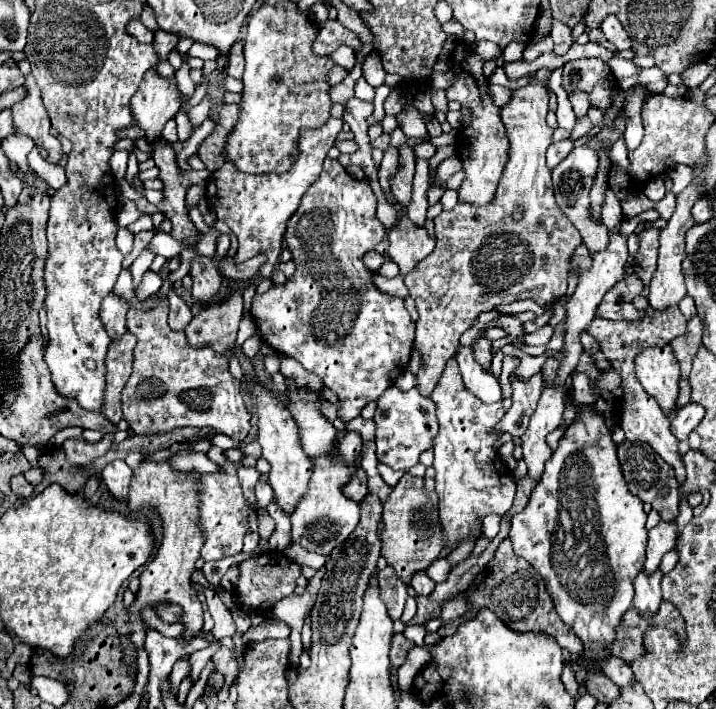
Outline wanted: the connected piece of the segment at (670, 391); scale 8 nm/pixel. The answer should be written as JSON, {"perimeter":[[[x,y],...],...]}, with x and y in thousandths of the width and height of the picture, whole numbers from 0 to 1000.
{"perimeter":[[[937,488],[929,491],[906,491],[890,502],[890,530],[909,556],[929,587],[946,578],[946,559],[948,559],[948,513],[940,508]]]}

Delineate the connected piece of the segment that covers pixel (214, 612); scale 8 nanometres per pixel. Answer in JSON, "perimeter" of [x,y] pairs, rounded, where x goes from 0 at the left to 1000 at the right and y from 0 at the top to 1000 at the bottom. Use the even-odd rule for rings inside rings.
{"perimeter":[[[270,824],[272,832],[281,832],[292,849],[292,863],[300,874],[300,886],[297,886],[297,900],[306,903],[306,900],[314,900],[314,897],[325,897],[328,894],[328,877],[323,872],[323,863],[314,858],[314,852],[309,849],[309,843],[295,832],[295,829],[286,829],[281,824]]]}

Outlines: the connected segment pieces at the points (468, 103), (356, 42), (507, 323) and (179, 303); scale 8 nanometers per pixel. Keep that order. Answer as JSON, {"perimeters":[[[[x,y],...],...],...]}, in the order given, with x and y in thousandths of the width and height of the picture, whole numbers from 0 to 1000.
{"perimeters":[[[[627,28],[619,34],[619,42],[624,51],[633,51],[638,56],[635,73],[630,79],[630,102],[635,107],[635,116],[624,124],[624,138],[638,141],[647,152],[658,158],[658,172],[644,183],[641,200],[649,200],[649,209],[644,212],[644,228],[647,228],[647,243],[649,254],[644,260],[641,282],[658,282],[658,288],[677,291],[689,282],[691,265],[700,254],[703,237],[708,231],[708,217],[711,217],[711,195],[705,186],[705,178],[700,172],[700,152],[691,150],[686,130],[683,130],[683,110],[675,104],[675,90],[677,85],[666,79],[661,71],[652,71],[647,51],[649,39],[638,28]]],[[[457,28],[451,34],[451,39],[446,42],[443,54],[437,62],[437,73],[444,79],[461,78],[465,75],[471,65],[485,63],[490,68],[501,68],[504,56],[485,42],[473,28]]],[[[700,446],[700,449],[694,449],[700,457],[703,457],[703,463],[711,468],[711,480],[716,480],[719,482],[719,488],[722,491],[730,491],[730,485],[725,482],[725,474],[730,474],[733,468],[730,468],[730,457],[722,451],[722,449],[716,449],[716,446]]],[[[237,398],[236,429],[239,429],[239,437],[236,437],[236,460],[242,465],[256,465],[267,454],[270,446],[267,446],[264,432],[244,415],[242,398]]]]}

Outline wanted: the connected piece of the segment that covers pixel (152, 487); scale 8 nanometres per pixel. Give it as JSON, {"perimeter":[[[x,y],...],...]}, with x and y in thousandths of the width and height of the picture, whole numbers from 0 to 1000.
{"perimeter":[[[208,643],[197,646],[197,657],[186,663],[183,688],[180,688],[180,717],[183,722],[200,722],[203,717],[211,717],[225,725],[228,731],[228,764],[219,773],[219,781],[205,795],[203,807],[197,810],[197,832],[191,838],[191,849],[186,858],[180,858],[183,869],[183,903],[189,914],[200,911],[203,903],[203,883],[194,872],[197,858],[211,855],[216,858],[222,849],[242,849],[256,858],[256,880],[261,883],[261,891],[253,897],[258,903],[270,900],[270,891],[278,891],[284,883],[284,860],[281,849],[275,843],[275,835],[267,829],[267,810],[272,807],[272,793],[281,787],[278,779],[284,773],[286,756],[278,739],[278,666],[253,666],[244,663],[233,649],[230,652],[214,652]]]}

